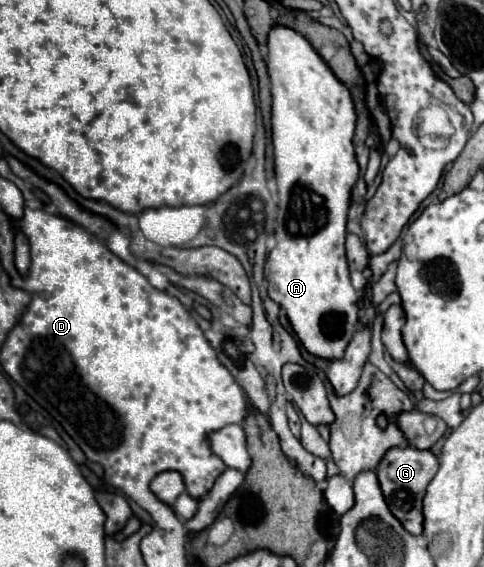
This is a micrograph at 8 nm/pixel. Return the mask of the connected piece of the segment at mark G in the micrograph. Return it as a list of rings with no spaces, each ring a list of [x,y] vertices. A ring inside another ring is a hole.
[[[413,446],[391,448],[383,456],[381,464],[377,466],[377,478],[379,478],[381,490],[383,490],[383,496],[387,500],[387,506],[391,510],[391,514],[413,536],[423,534],[423,496],[425,496],[427,484],[437,474],[437,468],[439,468],[437,456],[433,456],[429,450],[417,450]]]

